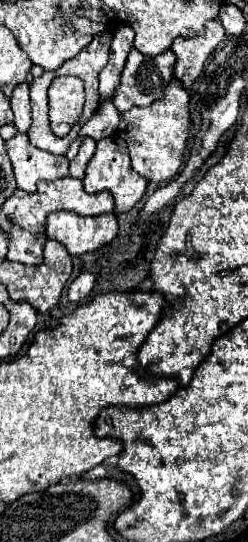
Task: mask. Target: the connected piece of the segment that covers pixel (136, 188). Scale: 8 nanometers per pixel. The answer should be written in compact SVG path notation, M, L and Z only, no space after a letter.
M112 135L112 137L98 141L98 149L96 149L94 157L88 161L88 167L86 167L84 191L88 191L88 193L110 191L112 197L114 197L114 203L116 203L116 213L126 213L142 199L146 185L148 185L148 181L144 177L140 177L130 165L128 147L126 147L124 139L120 139L118 135Z

